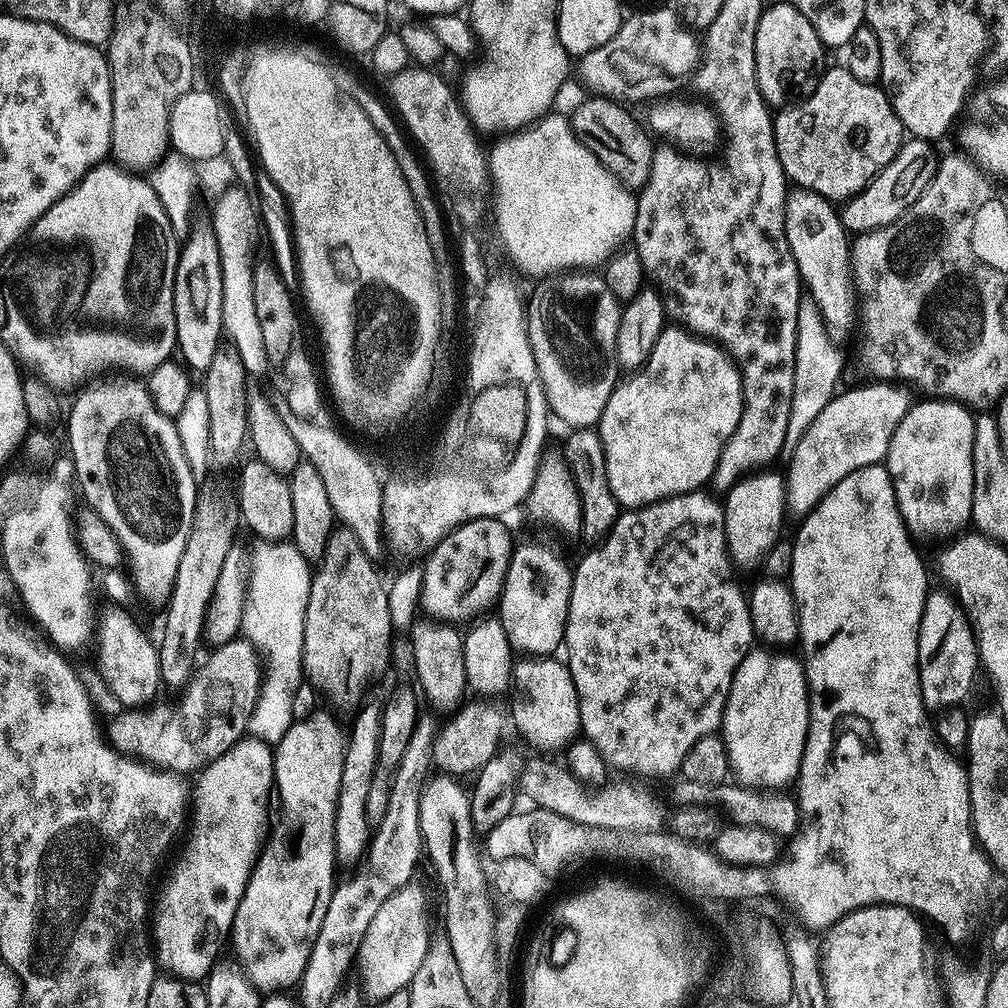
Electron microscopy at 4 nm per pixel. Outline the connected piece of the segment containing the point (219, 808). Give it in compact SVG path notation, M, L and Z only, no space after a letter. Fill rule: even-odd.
M242 738L218 759L206 765L195 780L196 789L193 787L190 792L188 841L185 842L180 857L173 862L172 873L161 886L156 900L154 896L154 907L150 912L150 932L154 937L154 955L159 967L177 980L200 982L211 974L221 959L220 951L226 948L238 902L242 902L248 880L262 856L262 849L269 835L268 803L272 796L274 800L276 782L273 749L260 739Z

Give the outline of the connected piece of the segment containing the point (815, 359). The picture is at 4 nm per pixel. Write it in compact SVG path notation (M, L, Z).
M807 292L801 293L796 331L794 393L791 394L789 421L786 422L786 433L779 455L781 459L787 460L793 456L802 434L837 393L836 386L844 366L844 358L834 343L836 342L821 318L813 296Z

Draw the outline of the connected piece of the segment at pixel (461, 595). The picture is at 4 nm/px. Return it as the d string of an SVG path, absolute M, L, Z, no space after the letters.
M490 516L468 520L465 524L457 526L449 536L442 538L442 542L438 542L436 547L428 553L423 561L424 581L420 591L420 608L425 617L441 624L464 626L483 617L487 613L484 611L491 604L493 607L499 601L500 593L504 590L506 570L514 547L514 539L512 540L512 536L508 533L508 528L504 523L503 519Z

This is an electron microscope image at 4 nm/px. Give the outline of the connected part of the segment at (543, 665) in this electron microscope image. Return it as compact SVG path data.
M545 657L545 658L522 658L519 659L514 665L513 665L513 671L512 671L512 680L513 680L513 687L512 687L512 695L514 694L512 698L512 716L510 712L510 720L512 723L512 720L514 722L515 728L518 730L519 734L534 748L538 748L540 750L544 750L546 754L552 754L552 751L554 750L560 750L563 751L564 749L567 749L578 737L581 733L580 726L581 726L581 708L580 703L578 702L578 696L577 696L577 690L574 687L574 680L573 676L570 674L570 670L568 668L568 665L565 661L556 660L557 658L553 657Z

